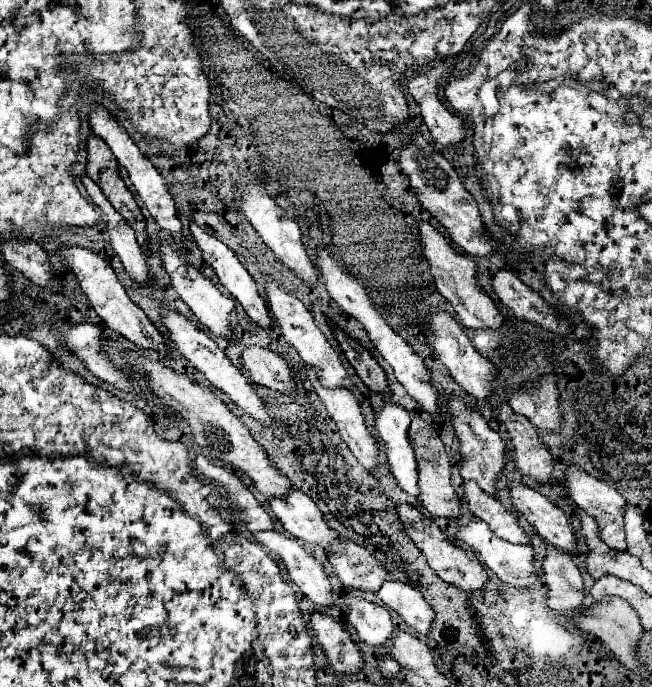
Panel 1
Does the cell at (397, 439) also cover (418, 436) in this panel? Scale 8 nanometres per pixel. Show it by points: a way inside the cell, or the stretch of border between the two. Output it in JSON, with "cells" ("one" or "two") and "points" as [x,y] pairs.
{"cells":"two","points":[[413,414],[411,425],[407,430],[407,434],[409,442],[413,447],[415,460],[417,463],[417,484],[419,487],[419,495],[417,497]]}

